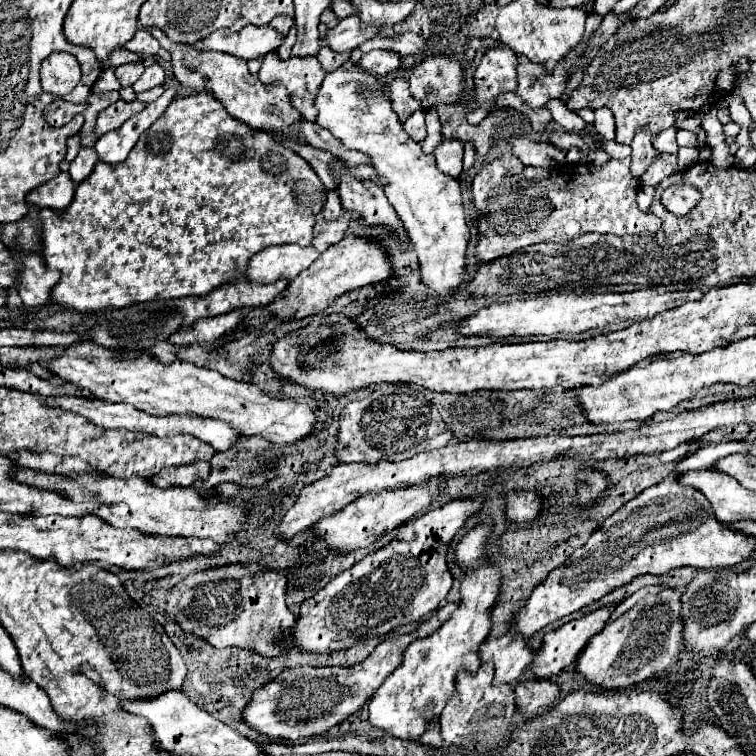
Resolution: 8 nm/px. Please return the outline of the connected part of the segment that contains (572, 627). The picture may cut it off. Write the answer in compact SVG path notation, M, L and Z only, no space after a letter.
M617 604L601 606L601 608L597 608L597 610L589 612L589 614L585 614L585 616L579 618L579 620L571 620L571 622L563 624L561 628L547 632L545 638L543 638L541 648L535 652L535 658L533 658L533 662L531 662L531 672L533 672L533 676L535 676L537 680L551 678L551 676L559 674L561 670L565 670L569 664L573 664L573 662L577 660L577 654L579 654L579 652L583 650L583 646L589 642L589 638L593 638L595 634L599 634L599 632L605 628L605 624L607 624L607 620L611 618L615 606L617 606Z

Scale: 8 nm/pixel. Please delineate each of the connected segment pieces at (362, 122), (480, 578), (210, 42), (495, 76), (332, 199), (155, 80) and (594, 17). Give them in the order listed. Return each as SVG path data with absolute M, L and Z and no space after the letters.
M351 58L343 66L339 66L335 72L325 74L325 80L315 96L313 106L317 110L317 122L321 126L329 128L333 132L333 136L339 138L347 148L359 150L365 156L369 156L371 166L375 168L377 176L387 180L387 182L381 182L381 188L385 190L385 196L389 198L389 202L395 208L395 212L399 214L399 220L403 222L411 242L415 244L415 250L419 254L423 284L427 284L441 296L449 296L451 292L455 292L457 286L463 282L465 246L469 242L469 228L465 224L465 214L463 214L463 206L461 206L459 180L451 178L447 174L441 174L435 166L435 158L431 154L425 154L421 150L421 144L415 142L413 138L409 138L409 134L405 134L377 76L373 76L365 70L359 70Z
M489 520L475 526L457 544L455 556L469 572L461 584L461 606L451 618L429 638L415 640L405 652L403 662L381 684L369 700L369 724L393 734L399 740L417 740L431 724L439 722L445 704L457 694L455 678L459 670L475 673L481 665L477 654L479 644L487 638L491 620L489 610L495 604L501 572L487 566L483 560L483 544L489 536Z
M245 26L241 32L215 30L209 38L199 42L199 50L217 50L243 60L255 60L271 50L277 50L281 42L283 36L277 34L277 30L271 26Z
M499 42L487 50L473 74L473 90L467 96L469 104L487 106L499 94L513 92L517 86L517 54Z
M329 192L327 202L325 202L323 210L321 210L321 216L327 218L327 220L333 220L333 218L337 218L341 214L343 214L343 208L341 208L341 202L337 198L337 192Z
M155 62L155 64L151 64L149 68L145 68L143 76L133 84L133 90L135 90L135 94L137 94L137 92L143 92L143 90L151 90L151 88L155 88L155 86L159 86L159 84L165 84L165 72L163 72L163 68Z
M592 14L587 17L585 32L582 38L582 46L577 46L577 52L581 53L583 52L583 50L585 50L585 44L587 43L587 40L589 40L591 34L595 32L595 30L597 30L602 20L603 16L597 14Z

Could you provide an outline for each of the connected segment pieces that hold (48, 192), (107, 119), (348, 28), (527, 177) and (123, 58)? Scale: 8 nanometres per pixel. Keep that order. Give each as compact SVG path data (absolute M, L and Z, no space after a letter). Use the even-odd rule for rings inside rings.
M61 172L53 180L31 190L27 194L27 204L35 204L39 208L65 210L73 200L73 192L75 192L75 182L67 172Z
M117 100L115 104L111 104L111 106L105 108L103 112L99 112L93 134L99 138L99 136L103 136L103 134L109 132L109 130L119 128L127 118L131 118L131 116L137 114L137 112L141 112L143 108L145 108L145 104L139 102L139 100L133 100L133 102Z
M347 16L333 28L327 28L327 32L321 36L321 42L325 42L333 52L349 52L355 46L361 46L365 40L373 38L377 32L379 30L361 30L357 16Z
M511 154L495 158L493 162L483 164L483 168L473 178L473 204L477 210L477 228L479 240L475 246L475 256L481 262L489 262L497 256L507 256L539 242L569 242L587 232L599 234L641 234L641 232L655 232L661 228L659 218L651 218L649 214L641 212L637 206L637 190L641 182L631 176L631 158L615 160L611 158L605 164L561 164L555 168L533 168L523 166L523 162ZM551 176L555 176L555 194L551 194Z
M125 48L118 49L111 53L109 63L111 67L116 68L126 63L137 62L139 56L133 52L129 52Z

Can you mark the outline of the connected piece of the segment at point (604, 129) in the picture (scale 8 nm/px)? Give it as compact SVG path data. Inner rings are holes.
M599 108L595 112L595 130L601 134L603 140L615 140L615 122L613 122L613 112L607 108Z

